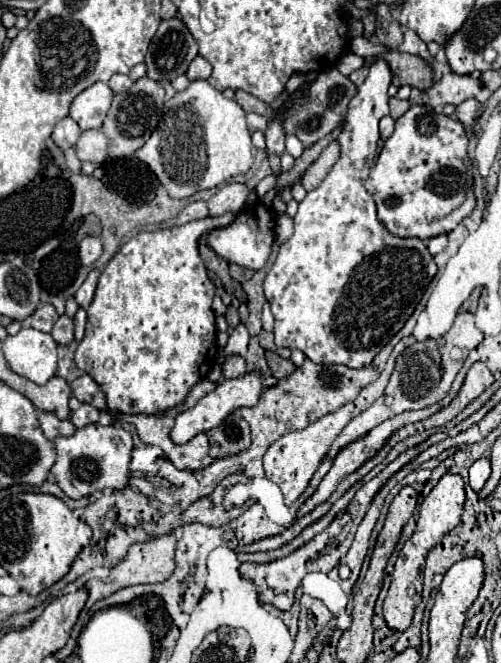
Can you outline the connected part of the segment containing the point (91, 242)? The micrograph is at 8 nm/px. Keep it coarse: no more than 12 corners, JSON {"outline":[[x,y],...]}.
{"outline":[[84,237],[78,247],[82,265],[102,255],[100,237]]}

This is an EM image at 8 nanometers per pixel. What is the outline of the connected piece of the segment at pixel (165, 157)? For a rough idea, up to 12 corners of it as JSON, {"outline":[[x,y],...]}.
{"outline":[[202,79],[134,155],[172,199],[254,163],[244,109]]}

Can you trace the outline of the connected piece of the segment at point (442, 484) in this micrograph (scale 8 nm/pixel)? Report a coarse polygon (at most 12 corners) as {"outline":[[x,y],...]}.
{"outline":[[444,475],[420,507],[384,599],[390,629],[412,623],[428,551],[460,523],[464,481]]}

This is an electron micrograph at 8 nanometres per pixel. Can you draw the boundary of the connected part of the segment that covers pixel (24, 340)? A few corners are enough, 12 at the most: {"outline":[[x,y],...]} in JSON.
{"outline":[[24,325],[6,337],[10,369],[36,385],[56,375],[58,343]]}

